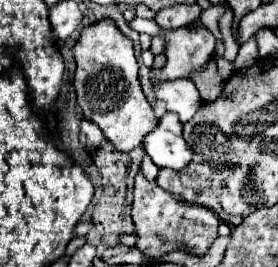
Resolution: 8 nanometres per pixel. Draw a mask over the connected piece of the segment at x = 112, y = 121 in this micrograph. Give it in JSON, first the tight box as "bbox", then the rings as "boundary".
{"bbox":[72,19,158,151],"boundary":[[[102,19],[80,31],[72,51],[76,59],[74,87],[82,115],[94,121],[118,151],[132,151],[142,145],[146,133],[158,125],[158,119],[140,89],[132,41],[122,35],[112,19]]]}

